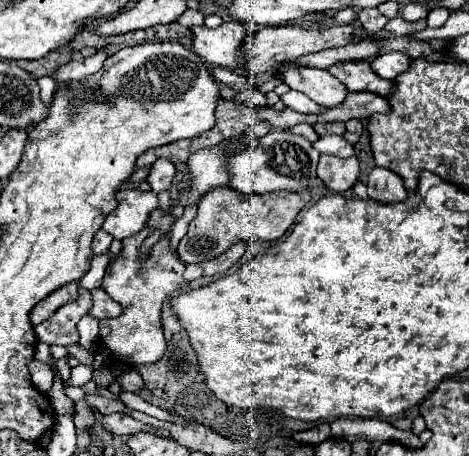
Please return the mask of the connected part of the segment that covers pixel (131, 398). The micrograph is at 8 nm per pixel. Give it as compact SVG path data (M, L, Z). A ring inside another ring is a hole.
M120 392L120 394L116 394L116 396L118 396L118 400L122 400L122 402L124 402L128 408L132 408L132 410L146 412L146 414L150 414L150 416L158 418L158 420L170 420L170 422L188 424L188 420L184 420L182 416L170 414L170 412L166 412L166 410L162 410L162 408L156 408L156 406L148 404L146 400L142 400L142 398L140 398L140 396L136 396L136 394L130 394L130 392Z

